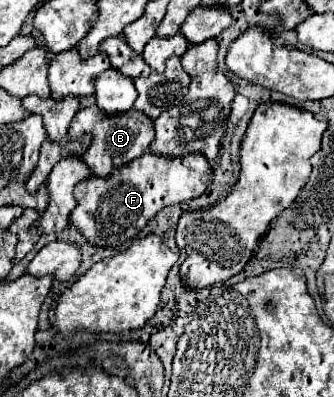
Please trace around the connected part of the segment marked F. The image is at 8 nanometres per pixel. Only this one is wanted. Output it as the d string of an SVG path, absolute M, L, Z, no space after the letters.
M147 152L145 156L139 156L137 160L131 160L129 164L113 170L109 176L105 178L97 178L97 176L89 176L87 180L79 182L75 186L75 196L77 196L77 208L71 212L71 224L75 224L79 228L79 232L85 236L85 240L93 246L99 248L121 248L125 246L129 240L133 240L133 236L137 236L145 224L163 208L173 206L173 204L181 204L193 198L199 198L207 184L209 172L209 182L211 182L211 164L205 156L201 154L187 154L181 158L161 158L157 154Z

